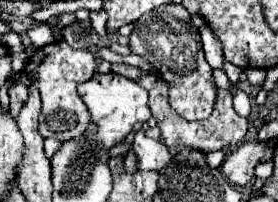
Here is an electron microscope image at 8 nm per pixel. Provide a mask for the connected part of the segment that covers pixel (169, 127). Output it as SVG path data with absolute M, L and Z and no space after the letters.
M112 63L110 69L112 69L112 73L120 73L124 77L136 81L138 85L142 85L148 91L152 115L158 121L158 127L162 131L162 141L168 145L170 153L178 153L184 147L194 147L194 149L202 149L202 151L216 151L216 149L222 149L226 145L236 145L248 133L248 119L240 117L234 111L232 95L228 91L224 91L224 89L218 89L216 105L214 105L214 111L212 111L212 115L208 119L186 121L176 111L172 111L170 103L168 103L168 85L164 81L160 81L158 77L154 77L152 73L148 73L148 71L140 69L140 67L132 67L132 65L126 65L126 63Z

